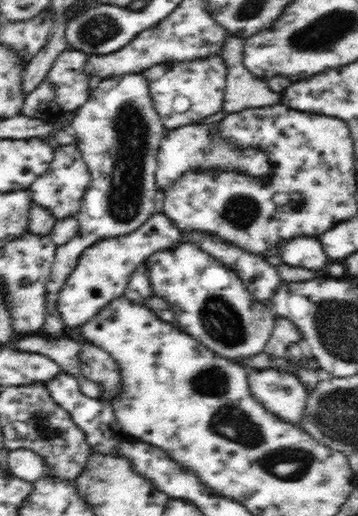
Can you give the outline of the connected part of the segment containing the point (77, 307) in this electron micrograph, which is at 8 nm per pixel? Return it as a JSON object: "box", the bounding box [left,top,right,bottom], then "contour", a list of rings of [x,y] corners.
{"box":[57,212,183,337],"contour":[[[156,212],[135,232],[129,232],[125,236],[103,237],[103,240],[83,250],[73,272],[65,280],[65,286],[57,296],[57,308],[70,335],[79,337],[77,330],[80,326],[85,325],[103,307],[113,302],[113,299],[124,294],[127,280],[137,266],[145,263],[152,254],[183,241],[182,232],[169,217]]]}

